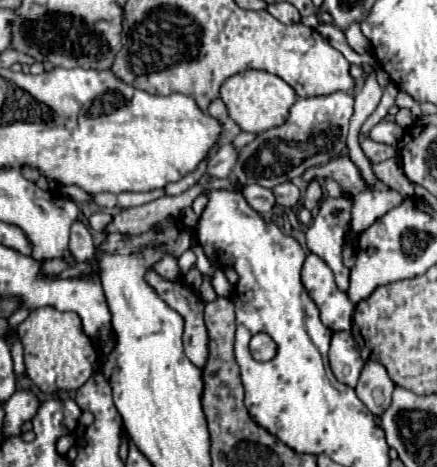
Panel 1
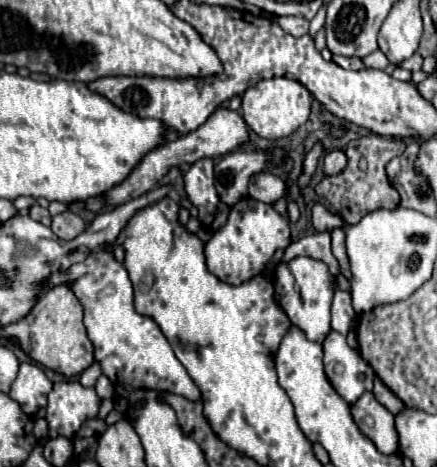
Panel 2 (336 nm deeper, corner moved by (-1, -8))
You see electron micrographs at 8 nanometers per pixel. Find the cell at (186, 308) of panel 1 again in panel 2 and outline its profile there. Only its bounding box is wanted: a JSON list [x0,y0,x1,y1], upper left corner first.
[47,250,201,400]

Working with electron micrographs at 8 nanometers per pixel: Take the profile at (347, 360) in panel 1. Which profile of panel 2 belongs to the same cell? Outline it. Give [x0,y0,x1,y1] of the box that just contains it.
[323,332,373,404]

